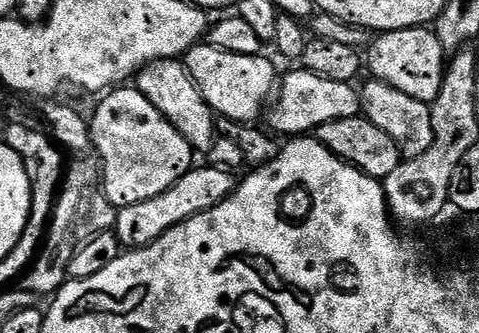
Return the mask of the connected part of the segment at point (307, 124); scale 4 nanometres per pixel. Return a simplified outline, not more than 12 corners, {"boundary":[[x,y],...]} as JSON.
{"boundary":[[297,70],[281,79],[267,127],[284,138],[361,115],[346,82]]}

